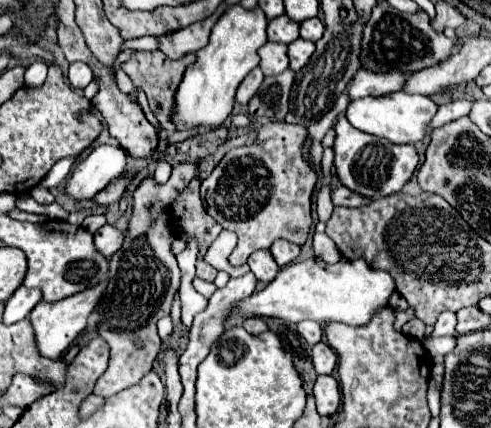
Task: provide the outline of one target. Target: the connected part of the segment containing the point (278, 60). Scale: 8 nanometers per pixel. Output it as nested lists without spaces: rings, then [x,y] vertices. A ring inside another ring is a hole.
[[[266,43],[258,51],[260,55],[260,69],[264,75],[280,75],[282,71],[288,69],[288,55],[286,55],[286,45],[282,43]]]

